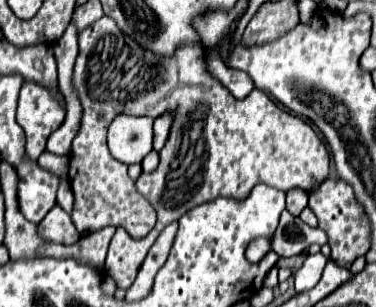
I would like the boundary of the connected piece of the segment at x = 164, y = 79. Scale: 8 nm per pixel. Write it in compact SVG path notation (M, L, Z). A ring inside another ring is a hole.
M104 16L80 32L74 86L84 114L70 154L68 176L74 192L70 216L80 236L106 226L120 226L106 258L106 274L114 278L118 288L128 290L132 286L158 234L194 206L218 196L244 200L252 186L256 186L256 174L260 174L260 182L276 190L290 192L300 188L306 194L328 178L330 154L312 126L278 108L260 90L252 90L248 98L236 100L208 72L206 52L196 42L180 44L170 58L158 56L142 48ZM122 112L153 119L166 112L172 114L168 142L160 151L160 164L154 172L140 174L136 186L128 176L128 166L116 162L104 142L108 124ZM171 164L176 164L176 174L168 174ZM176 178L184 178L184 184L176 184ZM184 188L188 188L185 203ZM126 232L142 240L132 240Z

